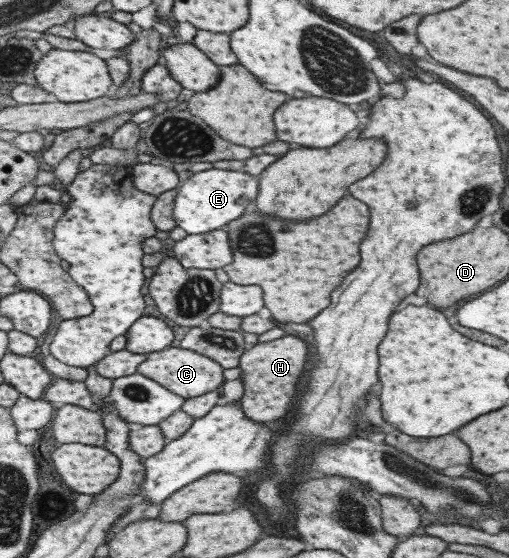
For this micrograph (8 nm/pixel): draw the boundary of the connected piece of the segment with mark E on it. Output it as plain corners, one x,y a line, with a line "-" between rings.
214,167
195,172
179,183
172,203
172,220
186,234
198,234
224,228
225,224
244,213
246,205
256,198
256,182
242,171
228,171

